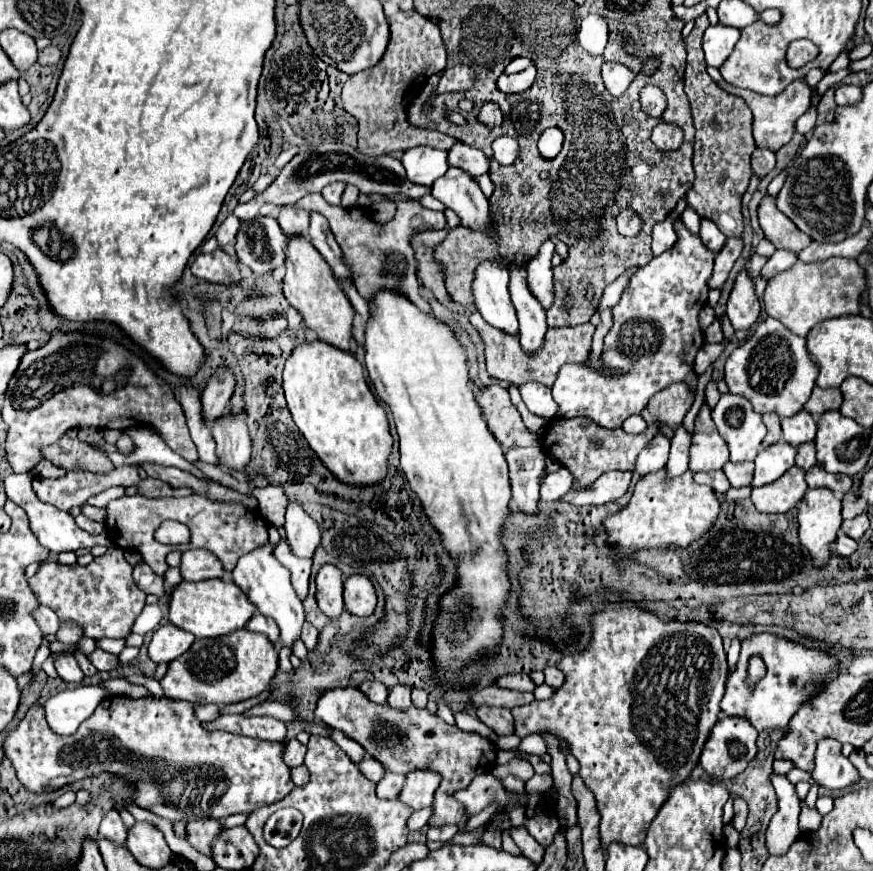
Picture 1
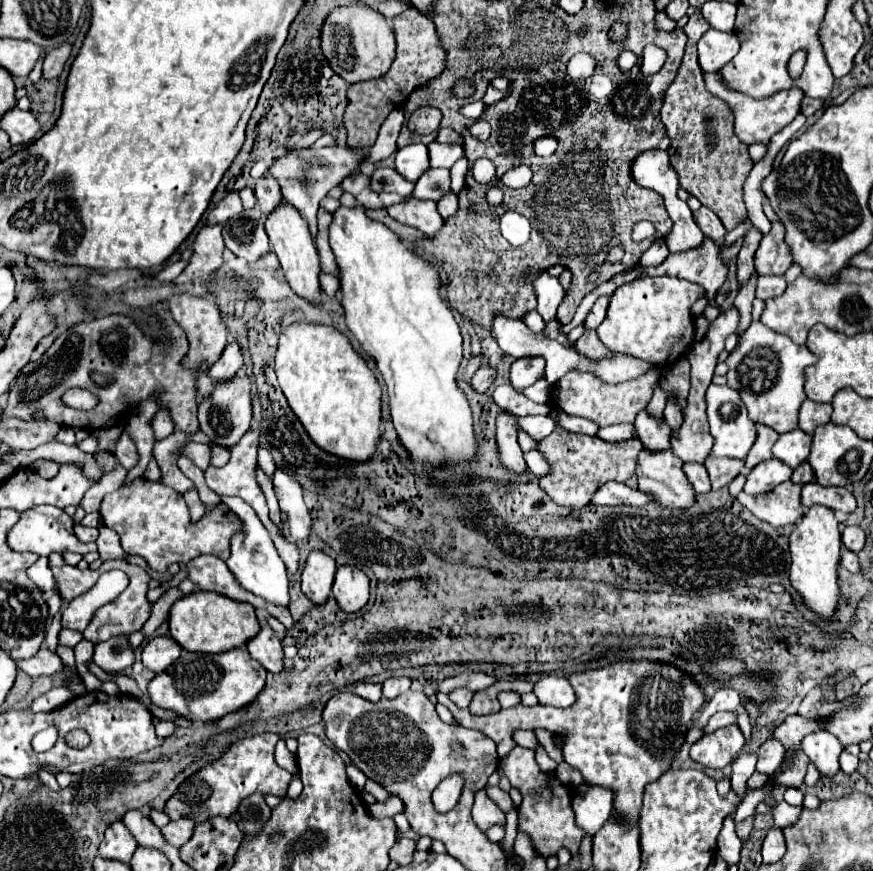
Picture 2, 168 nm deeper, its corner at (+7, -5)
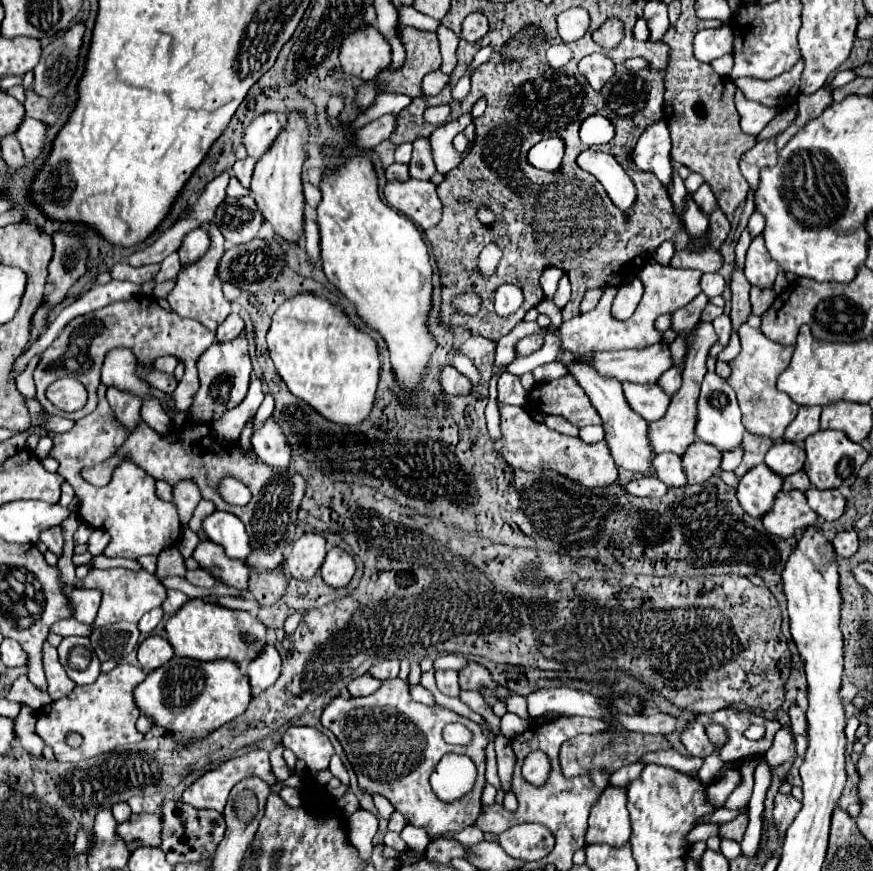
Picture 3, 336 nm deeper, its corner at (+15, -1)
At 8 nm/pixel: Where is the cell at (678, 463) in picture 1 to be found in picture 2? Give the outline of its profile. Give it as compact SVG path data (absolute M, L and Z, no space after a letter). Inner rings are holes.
M674 396L668 398L666 408L664 408L664 418L666 418L666 422L670 424L672 430L676 430L680 426L680 422L682 422L682 408L674 400L676 400Z

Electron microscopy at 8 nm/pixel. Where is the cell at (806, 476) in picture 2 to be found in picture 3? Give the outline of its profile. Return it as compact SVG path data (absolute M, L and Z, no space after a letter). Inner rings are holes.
M798 470L796 474L790 474L788 478L784 478L784 492L788 492L788 490L802 490L802 492L806 492L810 488L810 480L808 480L808 476L806 476L806 472L804 470Z

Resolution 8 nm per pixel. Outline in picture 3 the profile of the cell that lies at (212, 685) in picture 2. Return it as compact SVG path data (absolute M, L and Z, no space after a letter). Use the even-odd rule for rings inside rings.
M172 656L164 666L150 672L134 690L136 706L180 738L202 738L232 718L244 714L252 700L248 676L236 662L196 662Z

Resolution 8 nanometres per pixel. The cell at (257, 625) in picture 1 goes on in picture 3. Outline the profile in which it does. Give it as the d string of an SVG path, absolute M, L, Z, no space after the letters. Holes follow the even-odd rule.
M268 642L268 646L264 646L264 654L260 654L260 658L254 658L246 666L246 674L252 684L252 694L258 694L272 686L280 676L280 666L282 662L278 650L274 648L274 642Z

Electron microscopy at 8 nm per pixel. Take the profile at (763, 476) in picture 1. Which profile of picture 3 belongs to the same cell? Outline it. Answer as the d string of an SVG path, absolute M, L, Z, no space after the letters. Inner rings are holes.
M760 464L748 470L738 484L736 496L742 504L742 508L750 514L760 518L772 508L776 492L782 488L782 478L778 474L772 474L768 466Z

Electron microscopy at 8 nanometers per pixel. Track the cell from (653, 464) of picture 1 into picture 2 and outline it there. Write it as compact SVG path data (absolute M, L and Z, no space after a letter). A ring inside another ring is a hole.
M644 410L638 412L636 416L636 434L642 440L642 444L648 446L648 450L668 450L668 442L670 442L670 426L666 424L664 418L654 418Z

